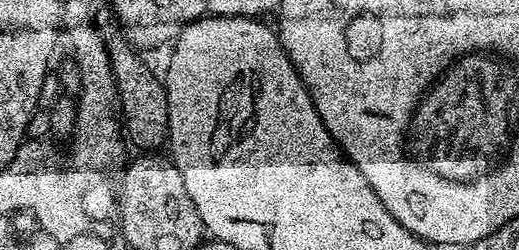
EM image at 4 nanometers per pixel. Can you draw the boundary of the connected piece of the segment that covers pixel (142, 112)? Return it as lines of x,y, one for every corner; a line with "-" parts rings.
120,36
114,42
108,43
109,67
113,70
113,83
117,86
117,101
119,114
123,119
123,130
138,146
141,152
157,152
166,145
169,137
169,105
165,83
140,58
138,47
129,41
128,37

